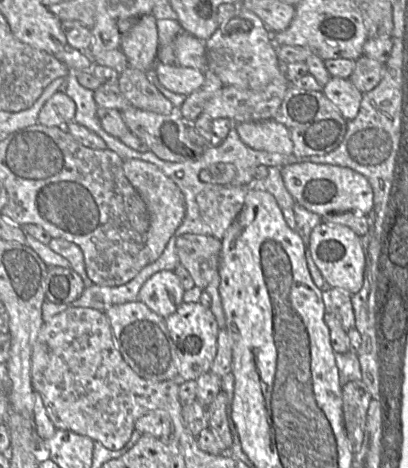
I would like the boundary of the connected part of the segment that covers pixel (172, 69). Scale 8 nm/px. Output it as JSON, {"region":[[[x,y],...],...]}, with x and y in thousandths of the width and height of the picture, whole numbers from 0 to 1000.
{"region":[[[390,132],[373,145],[390,177],[409,192],[461,205],[500,175],[498,150],[429,139],[404,139]]]}

